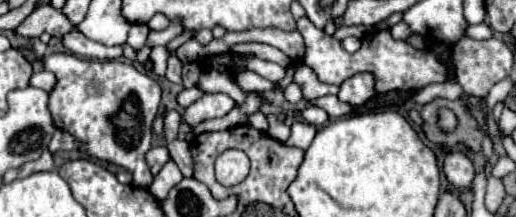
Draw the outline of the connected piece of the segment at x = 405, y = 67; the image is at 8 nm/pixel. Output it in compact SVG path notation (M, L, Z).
M298 21L298 29L304 35L306 43L306 55L304 55L304 65L308 65L322 83L332 83L340 85L348 77L356 73L372 73L376 79L376 93L388 93L388 91L398 91L398 89L422 89L430 83L440 83L446 79L448 71L446 67L438 61L436 55L428 51L414 49L406 41L394 41L388 31L376 31L372 35L362 37L362 47L356 53L348 53L340 41L328 37L322 29L316 29L310 21Z

